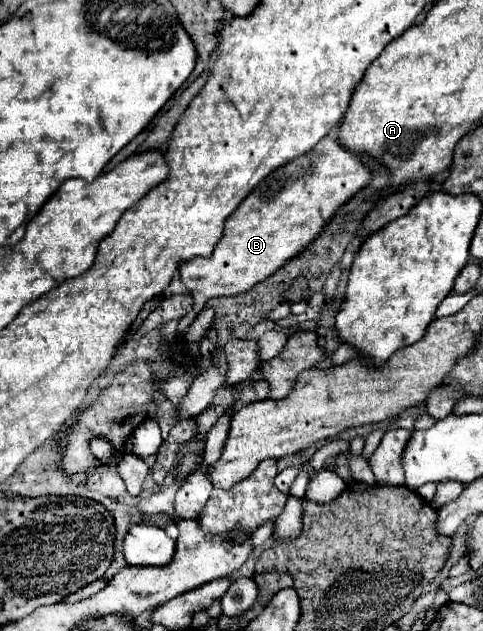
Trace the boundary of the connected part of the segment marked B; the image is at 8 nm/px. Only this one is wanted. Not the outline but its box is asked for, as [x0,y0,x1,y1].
[180,133,372,307]

